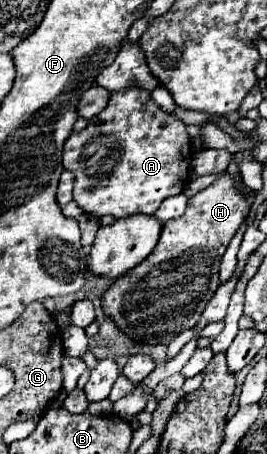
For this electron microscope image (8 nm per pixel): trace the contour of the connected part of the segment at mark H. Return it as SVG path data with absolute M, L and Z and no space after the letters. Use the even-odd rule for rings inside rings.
M225 172L209 188L195 194L183 216L161 228L161 238L137 268L117 278L103 294L103 312L133 342L171 344L183 330L193 328L219 286L221 258L245 222L249 200Z

